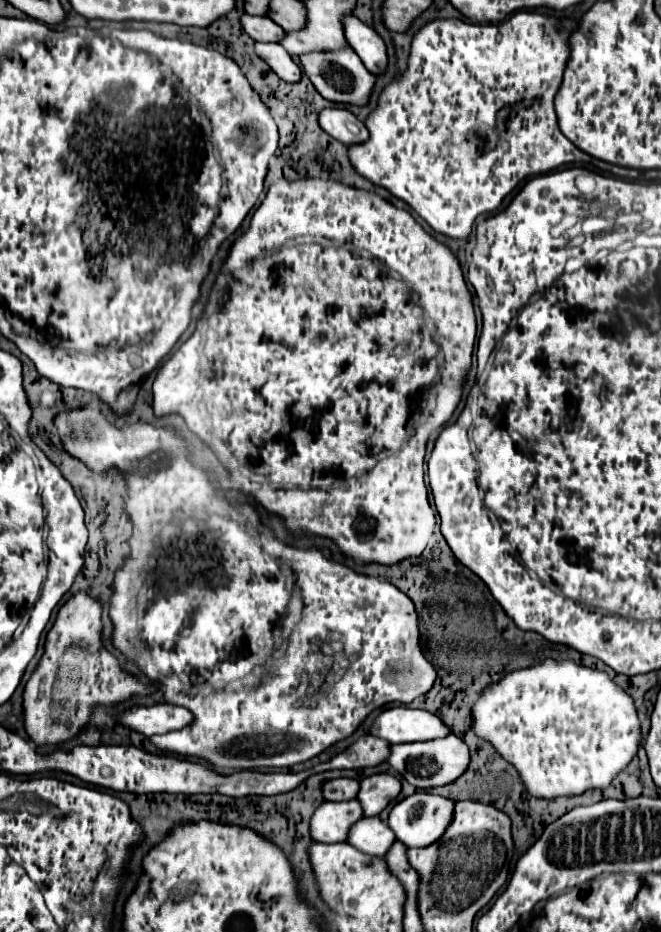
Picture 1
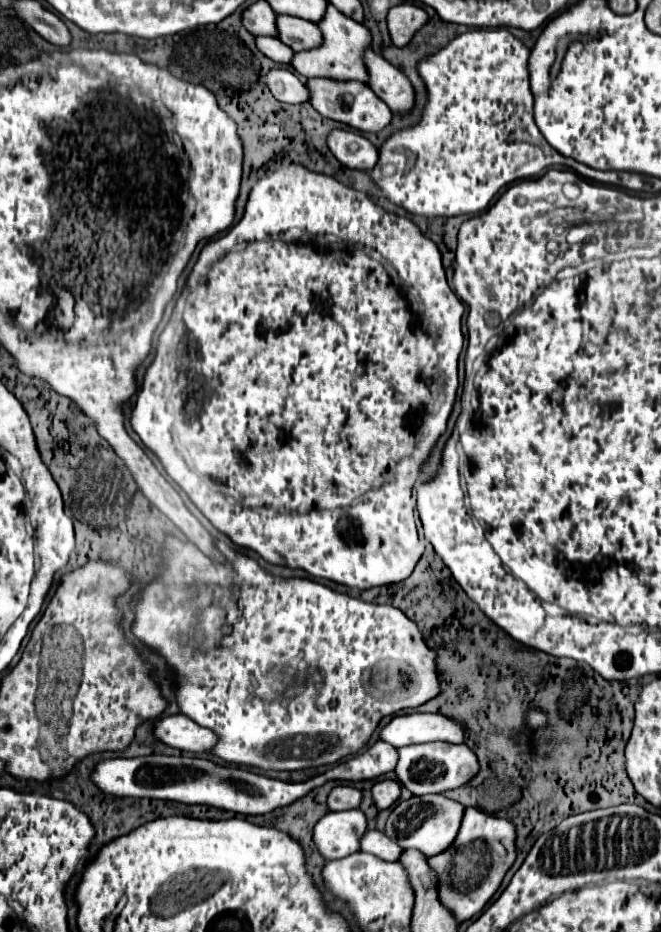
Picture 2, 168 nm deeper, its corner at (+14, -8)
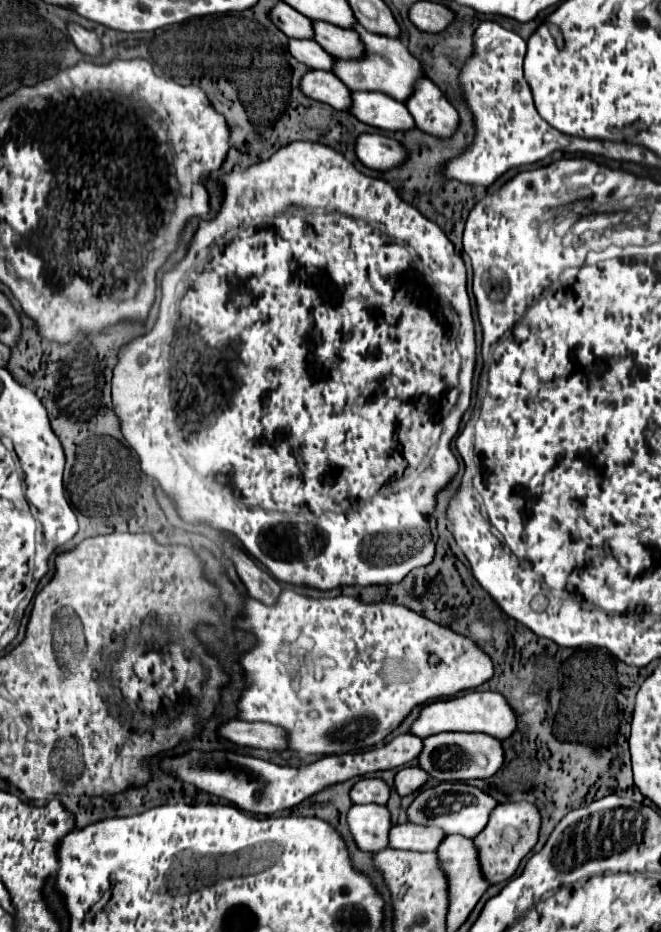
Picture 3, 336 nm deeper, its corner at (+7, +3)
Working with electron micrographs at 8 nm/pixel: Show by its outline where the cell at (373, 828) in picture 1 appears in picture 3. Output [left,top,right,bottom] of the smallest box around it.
[389,824,447,852]

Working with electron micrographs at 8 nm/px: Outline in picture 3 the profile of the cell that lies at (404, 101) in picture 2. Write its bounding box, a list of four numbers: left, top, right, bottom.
[405,78,459,138]

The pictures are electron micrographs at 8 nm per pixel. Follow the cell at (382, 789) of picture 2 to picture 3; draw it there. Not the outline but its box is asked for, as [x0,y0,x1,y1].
[395,766,431,796]

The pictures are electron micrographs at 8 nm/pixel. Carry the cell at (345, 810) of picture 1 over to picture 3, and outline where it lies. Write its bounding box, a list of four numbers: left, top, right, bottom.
[347,804,391,852]

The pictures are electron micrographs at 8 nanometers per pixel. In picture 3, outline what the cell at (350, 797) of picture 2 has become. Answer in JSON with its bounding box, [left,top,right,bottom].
[351,778,391,804]

